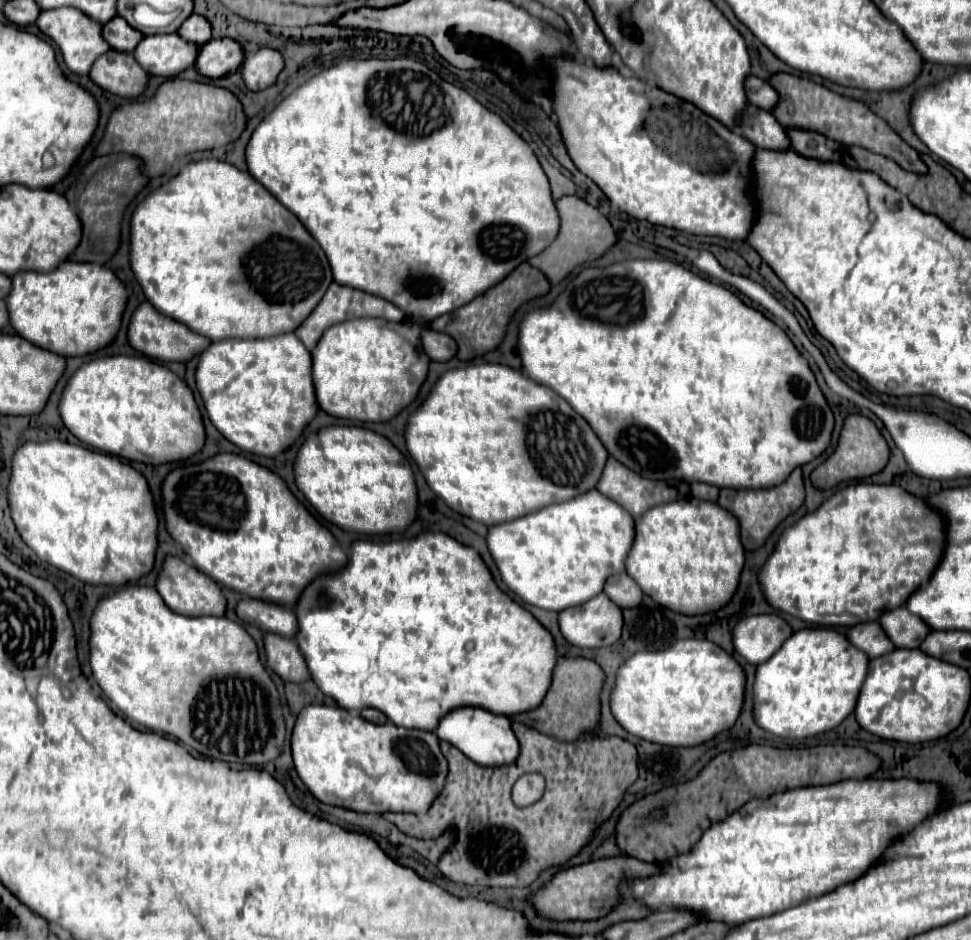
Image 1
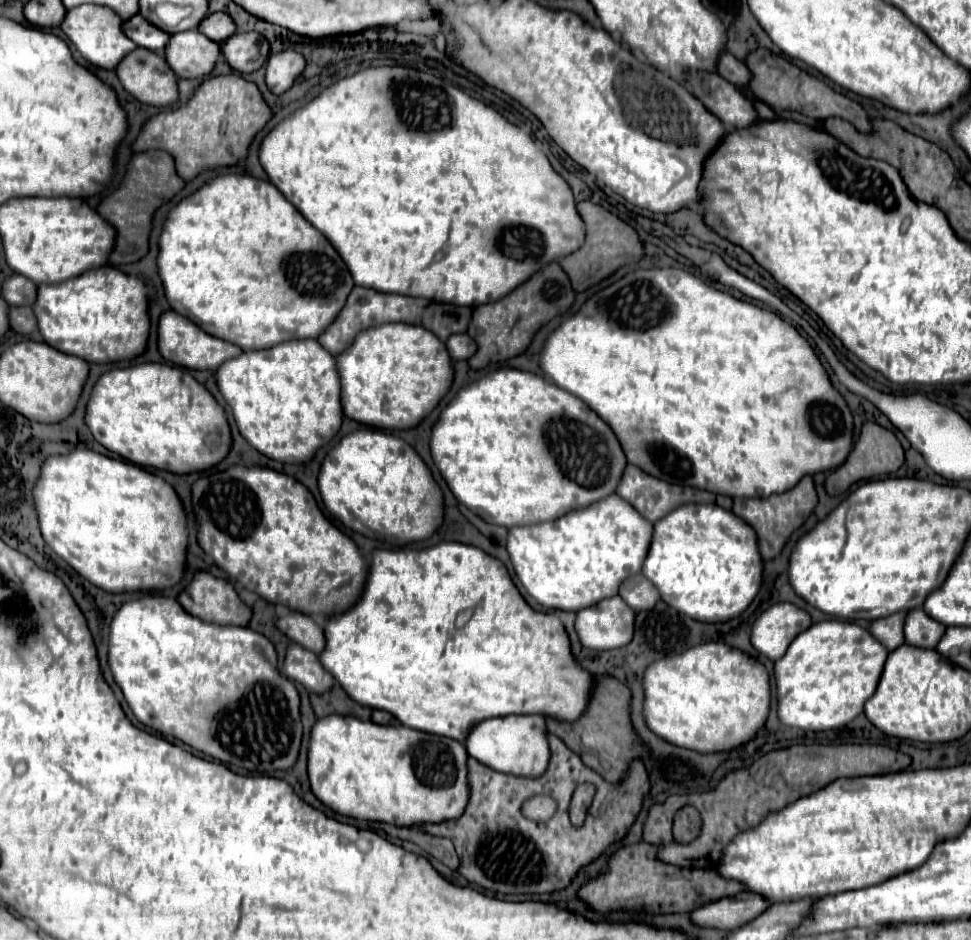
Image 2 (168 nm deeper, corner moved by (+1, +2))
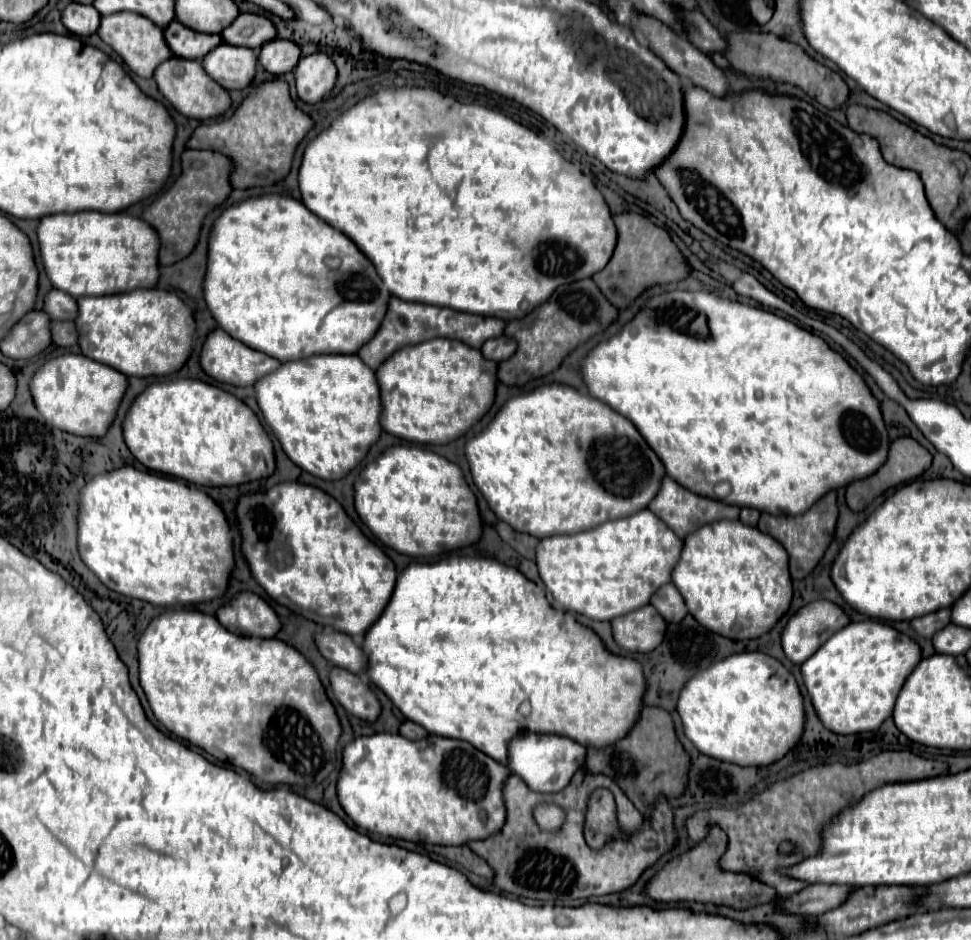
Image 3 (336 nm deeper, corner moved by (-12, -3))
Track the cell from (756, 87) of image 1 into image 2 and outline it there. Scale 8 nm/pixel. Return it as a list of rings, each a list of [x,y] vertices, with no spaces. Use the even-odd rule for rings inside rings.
[[[727,50],[721,52],[721,60],[717,62],[717,72],[725,76],[729,82],[733,82],[735,86],[745,86],[749,84],[749,78],[751,78],[747,66],[741,60],[737,60],[733,54],[729,54]]]

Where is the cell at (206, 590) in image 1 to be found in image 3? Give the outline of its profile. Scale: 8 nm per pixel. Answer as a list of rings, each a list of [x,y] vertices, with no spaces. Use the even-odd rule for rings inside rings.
[[[242,591],[216,611],[222,627],[242,637],[274,637],[280,621],[274,609],[258,595]]]

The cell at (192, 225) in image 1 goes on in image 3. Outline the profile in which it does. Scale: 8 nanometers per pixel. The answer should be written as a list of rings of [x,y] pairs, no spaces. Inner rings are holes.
[[[278,193],[246,197],[214,219],[202,291],[214,321],[230,337],[278,361],[316,353],[356,353],[378,329],[390,297],[374,265],[344,233],[308,211],[302,201]]]

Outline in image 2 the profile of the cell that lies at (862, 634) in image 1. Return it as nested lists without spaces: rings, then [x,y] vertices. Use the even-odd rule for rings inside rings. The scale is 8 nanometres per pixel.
[[[897,612],[893,616],[887,616],[885,620],[875,620],[871,624],[871,634],[879,642],[883,642],[885,648],[895,650],[905,642],[905,636],[903,636],[905,618],[907,618],[907,612]]]

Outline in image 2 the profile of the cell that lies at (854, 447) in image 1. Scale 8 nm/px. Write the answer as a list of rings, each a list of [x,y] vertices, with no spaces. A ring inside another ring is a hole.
[[[865,422],[863,430],[861,430],[861,436],[859,436],[857,444],[853,446],[853,452],[851,452],[849,460],[841,468],[837,468],[829,474],[829,478],[825,480],[825,488],[831,496],[843,494],[843,492],[849,490],[851,484],[859,482],[859,480],[869,480],[869,478],[875,478],[875,476],[897,472],[903,466],[903,462],[905,462],[905,450],[903,450],[901,442],[897,440],[897,436],[891,430],[887,430],[879,424]]]

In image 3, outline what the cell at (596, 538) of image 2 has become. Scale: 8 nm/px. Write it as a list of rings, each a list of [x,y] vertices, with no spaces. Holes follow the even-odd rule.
[[[648,509],[630,517],[606,521],[590,531],[552,535],[536,547],[536,567],[546,589],[568,611],[598,621],[610,621],[646,605],[652,593],[670,581],[682,539]]]

